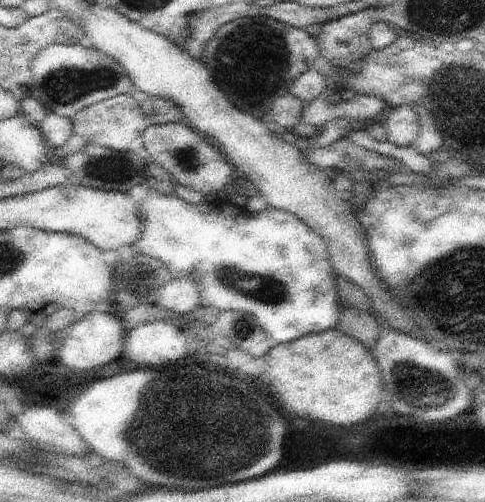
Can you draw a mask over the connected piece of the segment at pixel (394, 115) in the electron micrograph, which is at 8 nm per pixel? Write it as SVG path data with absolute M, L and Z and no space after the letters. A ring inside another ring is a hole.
M402 105L386 113L382 127L386 129L390 143L398 147L412 147L416 143L416 137L420 135L420 117L414 107Z

